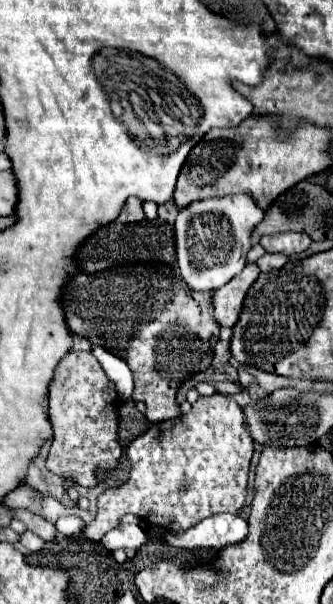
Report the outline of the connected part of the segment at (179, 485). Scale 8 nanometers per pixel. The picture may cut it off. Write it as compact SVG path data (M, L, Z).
M215 393L211 397L201 397L199 401L195 401L193 409L187 415L155 423L145 433L137 435L127 447L127 457L131 463L131 477L119 487L105 489L97 497L97 515L83 531L83 535L91 541L101 539L107 529L119 525L121 517L129 513L151 523L159 523L167 531L189 529L197 521L215 513L237 515L245 503L247 473L253 457L253 439L247 431L243 409L235 403L235 399Z

